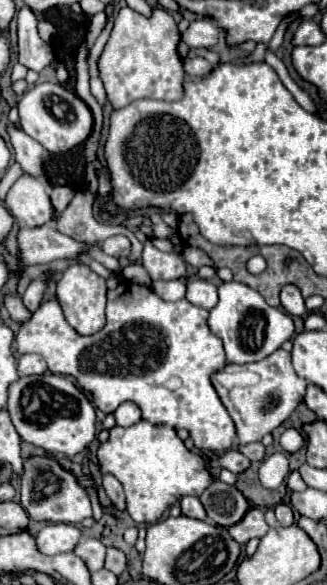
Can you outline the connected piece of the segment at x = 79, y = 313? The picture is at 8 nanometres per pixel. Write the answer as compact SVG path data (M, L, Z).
M73 262L61 276L61 280L57 282L57 298L61 302L63 314L67 318L67 322L79 332L79 334L93 334L97 330L103 328L105 322L105 280L95 274L87 264L83 262Z

